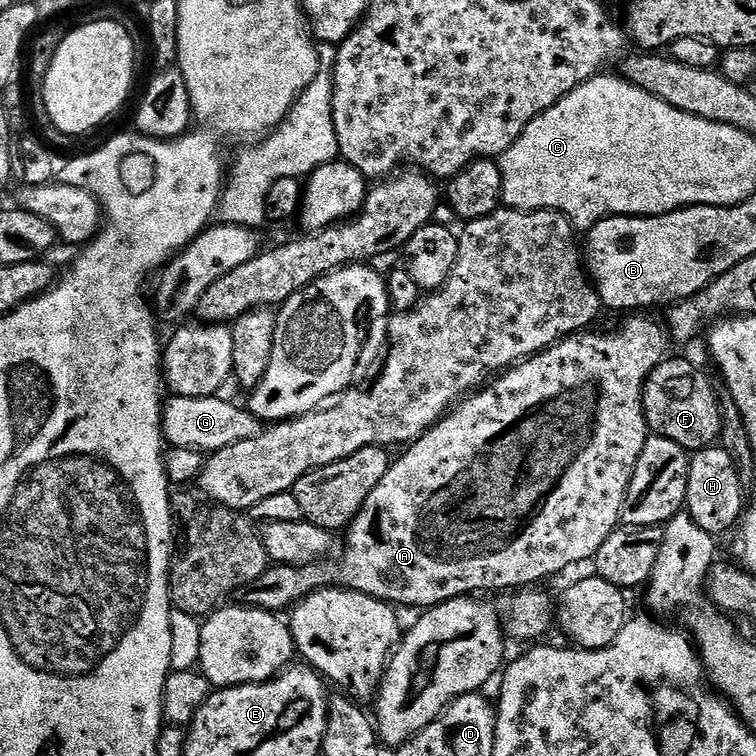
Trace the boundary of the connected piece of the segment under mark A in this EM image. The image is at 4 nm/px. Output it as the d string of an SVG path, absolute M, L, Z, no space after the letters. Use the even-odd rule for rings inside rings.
M629 315L625 319L629 320L621 328L614 329L612 336L592 332L596 330L584 330L579 334L573 334L553 344L551 348L545 348L535 356L519 361L503 374L497 375L487 386L469 395L459 407L437 420L420 439L413 440L407 445L401 451L404 453L400 457L397 455L393 459L391 466L386 470L386 478L382 478L382 482L378 482L378 486L370 490L370 498L366 498L362 510L348 525L346 529L348 537L344 540L344 553L341 554L340 561L336 561L336 558L325 558L317 560L314 564L303 564L300 568L295 568L292 564L269 566L266 574L258 578L258 582L254 582L249 588L240 589L239 603L250 608L263 608L265 612L280 614L283 613L283 608L291 609L307 598L311 592L339 586L350 592L361 592L372 596L393 606L405 604L408 608L416 608L415 610L427 610L459 596L496 592L499 588L523 590L529 586L539 585L541 583L539 580L548 580L551 576L556 576L559 572L582 563L583 560L591 561L598 546L602 546L602 542L610 538L615 528L621 527L624 499L628 493L630 478L634 474L634 466L638 466L642 446L646 446L650 435L644 417L644 383L653 370L666 359L667 352L664 351L667 350L668 344L670 345L670 336L663 323L655 324L648 316L651 315Z

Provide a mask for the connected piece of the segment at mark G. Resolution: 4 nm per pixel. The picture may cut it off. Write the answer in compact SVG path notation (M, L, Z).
M172 396L164 404L162 427L165 441L176 448L193 448L211 454L236 442L253 440L264 430L263 421L245 407L234 402L222 402L220 397L186 398Z

